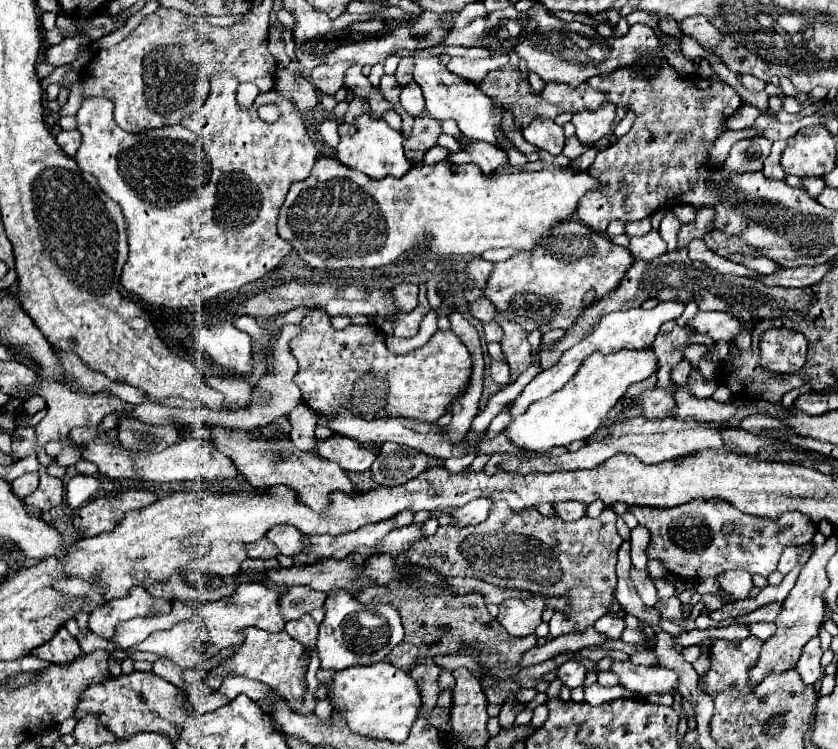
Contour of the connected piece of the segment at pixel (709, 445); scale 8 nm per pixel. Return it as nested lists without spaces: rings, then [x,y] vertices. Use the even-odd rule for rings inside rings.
[[[633,417],[629,421],[613,423],[609,429],[609,437],[601,441],[593,441],[583,445],[577,451],[569,451],[561,457],[539,457],[539,459],[507,459],[505,471],[519,471],[523,475],[531,471],[541,471],[541,473],[553,473],[553,471],[575,471],[575,469],[593,469],[605,459],[613,457],[615,453],[629,453],[639,457],[643,463],[661,463],[669,459],[683,457],[685,453],[695,453],[701,449],[723,449],[725,443],[721,441],[721,431],[719,427],[729,427],[729,423],[701,423],[695,419],[659,419],[659,421],[649,421],[643,417]]]

